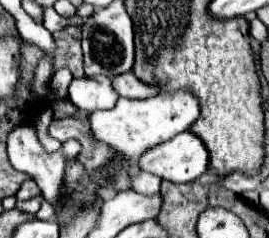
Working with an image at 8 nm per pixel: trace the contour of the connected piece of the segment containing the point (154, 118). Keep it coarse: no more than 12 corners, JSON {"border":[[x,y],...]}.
{"border":[[188,91],[92,111],[98,141],[130,162],[198,119]]}

